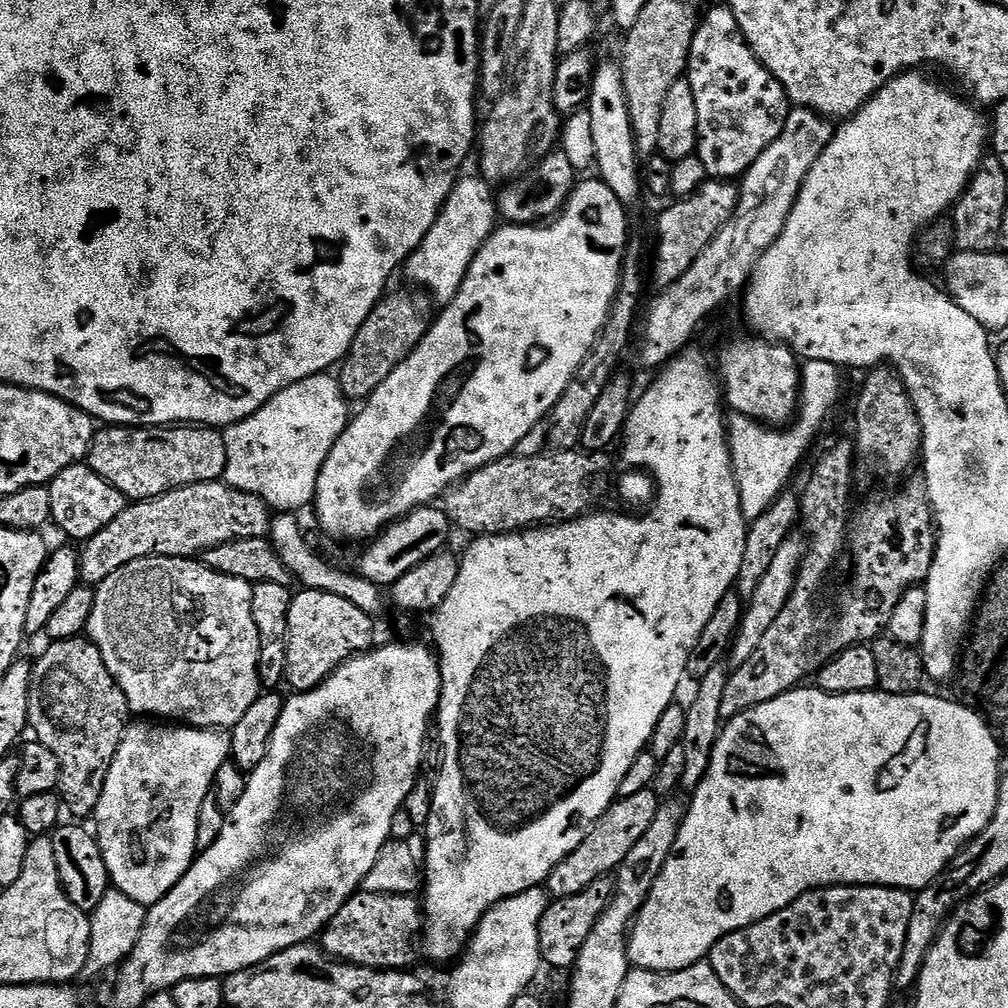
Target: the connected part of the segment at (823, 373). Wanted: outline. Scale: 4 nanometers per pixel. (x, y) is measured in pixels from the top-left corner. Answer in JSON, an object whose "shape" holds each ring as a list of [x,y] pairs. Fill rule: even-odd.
{"shape":[[[804,360],[800,369],[800,403],[794,419],[787,426],[777,430],[775,427],[751,420],[748,416],[729,415],[726,420],[728,429],[728,449],[732,455],[732,475],[736,477],[736,489],[740,495],[740,509],[745,520],[751,522],[762,518],[768,507],[789,487],[788,479],[796,472],[796,467],[804,460],[808,447],[816,440],[820,427],[828,420],[828,415],[840,400],[841,369],[830,362]]]}

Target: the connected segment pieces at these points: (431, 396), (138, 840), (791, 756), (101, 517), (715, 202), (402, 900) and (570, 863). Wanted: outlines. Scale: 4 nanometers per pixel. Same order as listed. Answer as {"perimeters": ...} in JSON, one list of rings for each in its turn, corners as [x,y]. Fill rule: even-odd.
{"perimeters":[[[[599,178],[593,180],[581,179],[572,189],[570,198],[564,204],[560,215],[551,222],[541,222],[535,226],[531,224],[517,224],[515,226],[500,226],[493,232],[491,238],[482,246],[482,250],[474,258],[458,294],[443,309],[444,312],[435,317],[434,323],[428,329],[422,342],[408,357],[374,390],[374,394],[363,401],[360,413],[349,419],[348,427],[338,438],[338,442],[330,450],[326,462],[320,471],[318,486],[316,487],[316,520],[320,528],[328,536],[336,540],[364,540],[371,541],[380,535],[388,525],[395,520],[408,516],[416,508],[423,508],[439,501],[448,489],[457,482],[465,480],[471,472],[477,472],[495,460],[501,460],[506,455],[515,453],[518,442],[536,424],[541,423],[558,402],[562,390],[574,378],[574,374],[582,366],[590,351],[596,344],[612,299],[616,296],[616,287],[620,285],[620,268],[624,265],[624,250],[630,243],[628,237],[628,216],[626,205],[621,202]]],[[[152,722],[136,723],[124,729],[114,762],[106,774],[102,798],[94,813],[94,835],[100,842],[111,883],[134,898],[134,902],[151,906],[184,877],[198,855],[198,810],[202,810],[202,802],[213,791],[218,766],[229,763],[232,738],[224,730],[187,726],[155,728]]],[[[801,686],[770,702],[762,702],[762,706],[754,706],[727,721],[721,727],[720,737],[714,746],[710,770],[704,781],[691,793],[688,817],[674,842],[674,850],[662,874],[658,874],[642,910],[636,916],[636,923],[629,931],[629,961],[637,969],[646,972],[686,970],[701,963],[726,934],[750,926],[790,906],[802,894],[813,892],[815,888],[877,884],[883,888],[923,890],[943,876],[949,865],[961,855],[962,849],[980,836],[994,818],[1002,779],[1002,751],[996,745],[995,734],[988,729],[989,721],[976,709],[969,708],[963,702],[955,704],[954,701],[943,700],[940,696],[924,695],[892,696],[889,692],[873,690],[862,694],[831,696],[815,686]]],[[[84,462],[71,464],[69,468],[62,470],[47,487],[52,507],[51,523],[57,524],[70,539],[78,542],[89,540],[92,535],[113,522],[118,514],[122,514],[126,507],[124,495]]],[[[709,180],[700,187],[694,194],[690,194],[684,200],[676,200],[660,216],[656,224],[656,261],[650,264],[650,276],[656,279],[657,289],[669,288],[706,250],[708,243],[715,238],[718,230],[734,214],[736,209],[736,197],[738,188],[735,183],[727,180]],[[652,270],[652,272],[651,272]]],[[[363,890],[357,891],[355,896],[351,896],[348,901],[338,910],[338,914],[334,914],[334,918],[326,925],[322,933],[322,947],[329,957],[334,960],[343,960],[346,964],[357,964],[363,968],[383,968],[385,970],[408,970],[413,967],[412,963],[416,960],[416,948],[418,952],[418,941],[422,936],[422,904],[416,901],[415,895],[411,896],[395,896],[394,894],[370,894]]],[[[652,788],[642,790],[642,794],[630,794],[629,796],[617,799],[602,814],[602,818],[586,834],[582,846],[574,850],[548,876],[546,881],[546,891],[549,897],[561,900],[570,898],[570,894],[578,894],[603,876],[613,875],[619,869],[622,862],[626,862],[626,854],[638,846],[642,839],[642,834],[650,830],[650,825],[654,822],[654,814],[658,814],[662,800]]]]}

